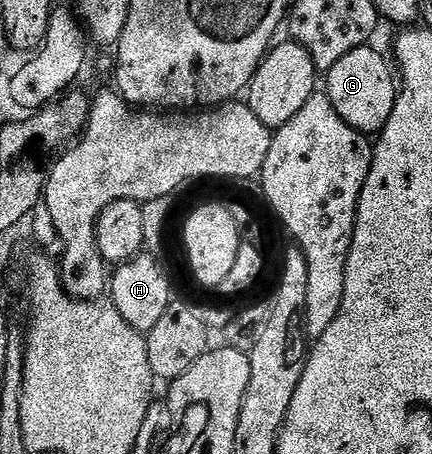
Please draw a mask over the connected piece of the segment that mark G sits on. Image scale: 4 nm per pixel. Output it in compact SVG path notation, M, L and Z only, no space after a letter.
M365 45L346 53L326 72L326 93L334 109L338 109L338 117L342 117L342 121L346 121L350 129L358 129L369 137L379 136L386 121L390 121L390 113L394 113L398 79L394 74L393 64L389 60L388 63L382 52L375 51L372 45Z

